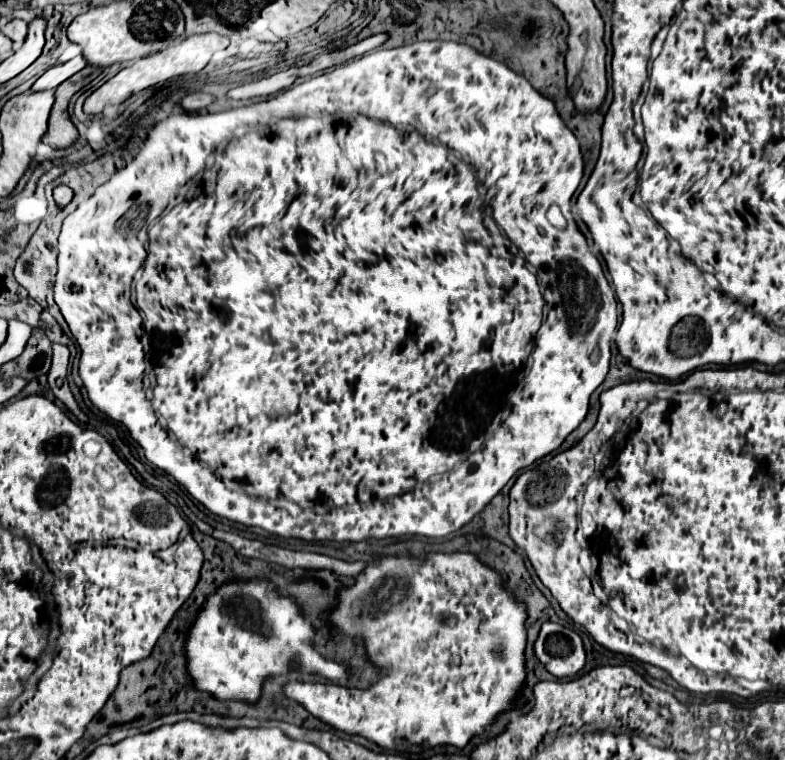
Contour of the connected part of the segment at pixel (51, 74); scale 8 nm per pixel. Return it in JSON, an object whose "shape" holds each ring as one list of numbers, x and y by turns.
{"shape":[[76,56,64,64,58,64,58,66,52,66,48,68,34,84,32,84,32,90,54,90,56,86,60,86,60,82,68,80,72,74,76,74,78,70,82,70,82,66,86,66,86,60,82,56]]}

